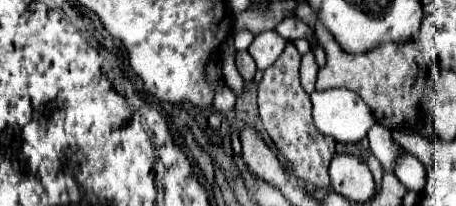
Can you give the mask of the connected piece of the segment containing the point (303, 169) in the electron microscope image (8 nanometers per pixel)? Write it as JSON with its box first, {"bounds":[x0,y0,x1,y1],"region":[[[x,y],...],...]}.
{"bounds":[259,41,337,189],"region":[[[289,41],[283,55],[263,73],[263,79],[259,83],[259,115],[263,107],[261,121],[265,125],[265,131],[269,133],[273,143],[279,147],[283,157],[287,159],[287,165],[293,171],[293,175],[307,185],[327,189],[329,163],[331,163],[331,157],[335,155],[337,141],[319,133],[317,127],[313,125],[309,95],[303,91],[299,83],[299,63],[301,63],[301,55],[297,53],[295,45]]]}

